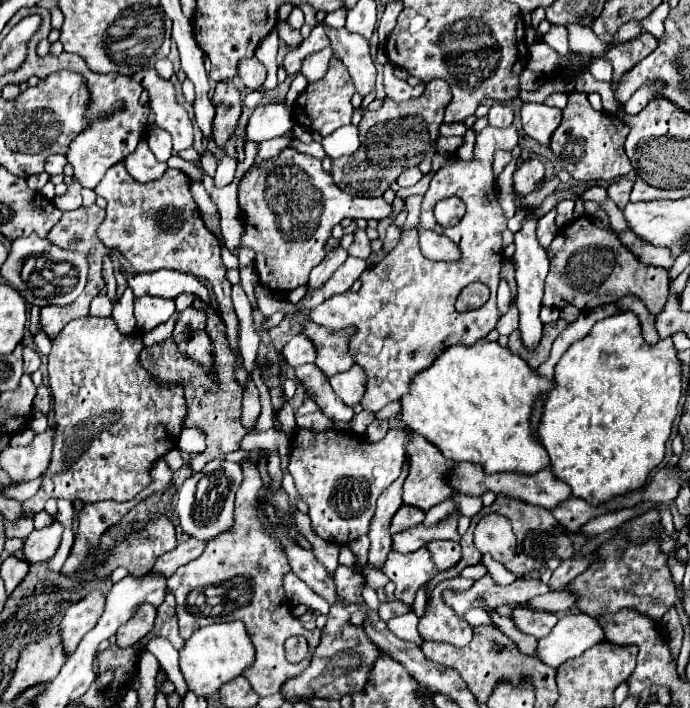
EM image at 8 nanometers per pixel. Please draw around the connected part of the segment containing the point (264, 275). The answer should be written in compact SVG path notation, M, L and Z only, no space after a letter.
M287 147L277 157L263 159L261 163L251 167L243 175L243 179L239 181L237 203L239 203L239 213L241 213L241 219L243 219L243 225L251 225L257 231L257 237L259 237L259 243L261 243L261 253L265 255L265 267L257 267L259 269L257 277L265 287L269 287L275 293L293 291L301 285L307 285L309 271L323 261L325 243L331 237L331 229L335 225L339 225L341 219L363 217L363 219L383 221L383 219L393 215L393 205L385 203L383 197L365 199L365 197L351 197L351 195L343 193L333 183L333 177L321 169L319 159L315 159L311 155L305 155L305 153L299 153L293 147Z

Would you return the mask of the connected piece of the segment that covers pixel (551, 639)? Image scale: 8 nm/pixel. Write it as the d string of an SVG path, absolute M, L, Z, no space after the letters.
M565 615L547 637L539 639L537 657L549 667L559 667L563 661L579 657L601 641L605 641L605 631L595 615Z

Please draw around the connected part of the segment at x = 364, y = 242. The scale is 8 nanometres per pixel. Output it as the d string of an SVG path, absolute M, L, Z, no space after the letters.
M355 229L353 235L355 235L355 241L349 247L349 255L359 257L359 259L367 259L371 255L371 247L369 247L369 239L367 239L365 231L363 229Z

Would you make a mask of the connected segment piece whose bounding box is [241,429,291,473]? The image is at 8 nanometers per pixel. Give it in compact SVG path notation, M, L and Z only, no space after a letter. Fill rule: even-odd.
M269 429L269 431L265 431L265 433L251 433L251 435L245 435L243 441L241 441L241 449L243 449L243 451L249 451L249 449L277 451L279 457L281 457L281 471L285 473L288 468L291 446L289 437L287 437L285 431ZM249 437L253 437L255 443L249 443ZM249 445L255 445L255 447L249 447Z

